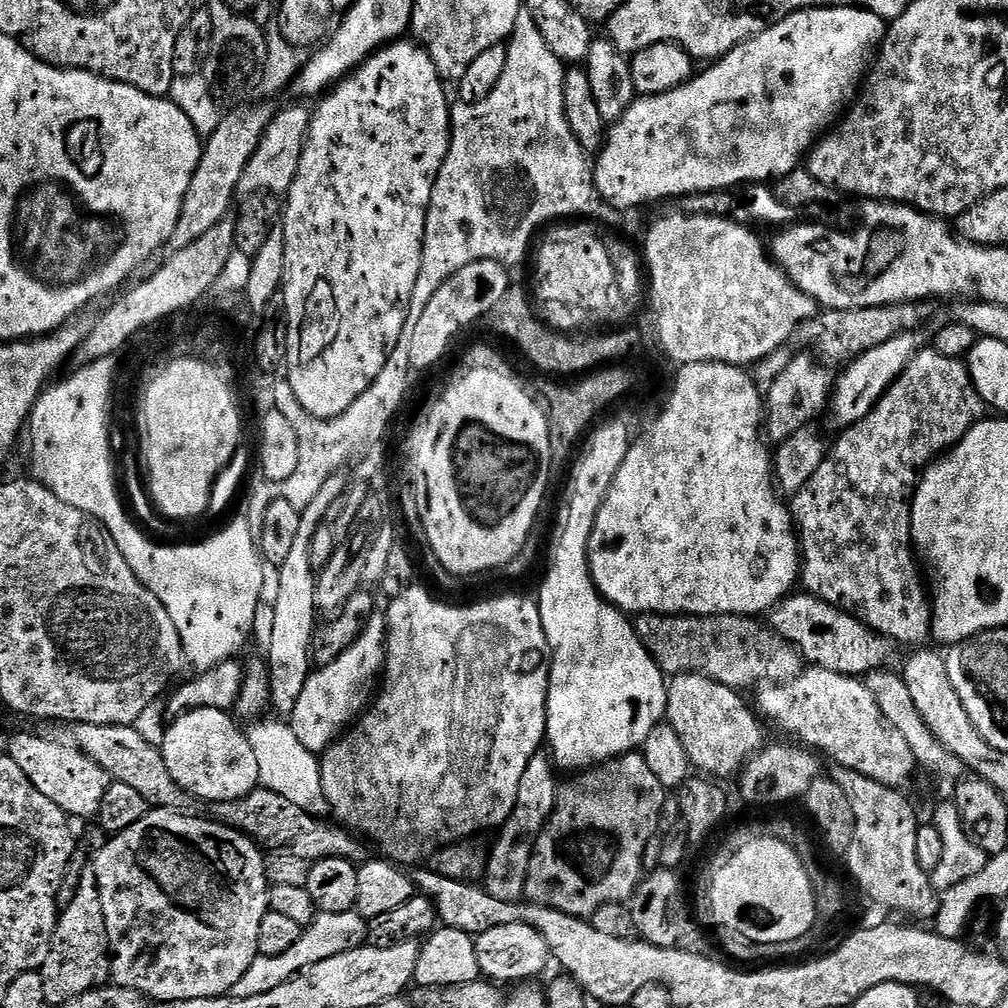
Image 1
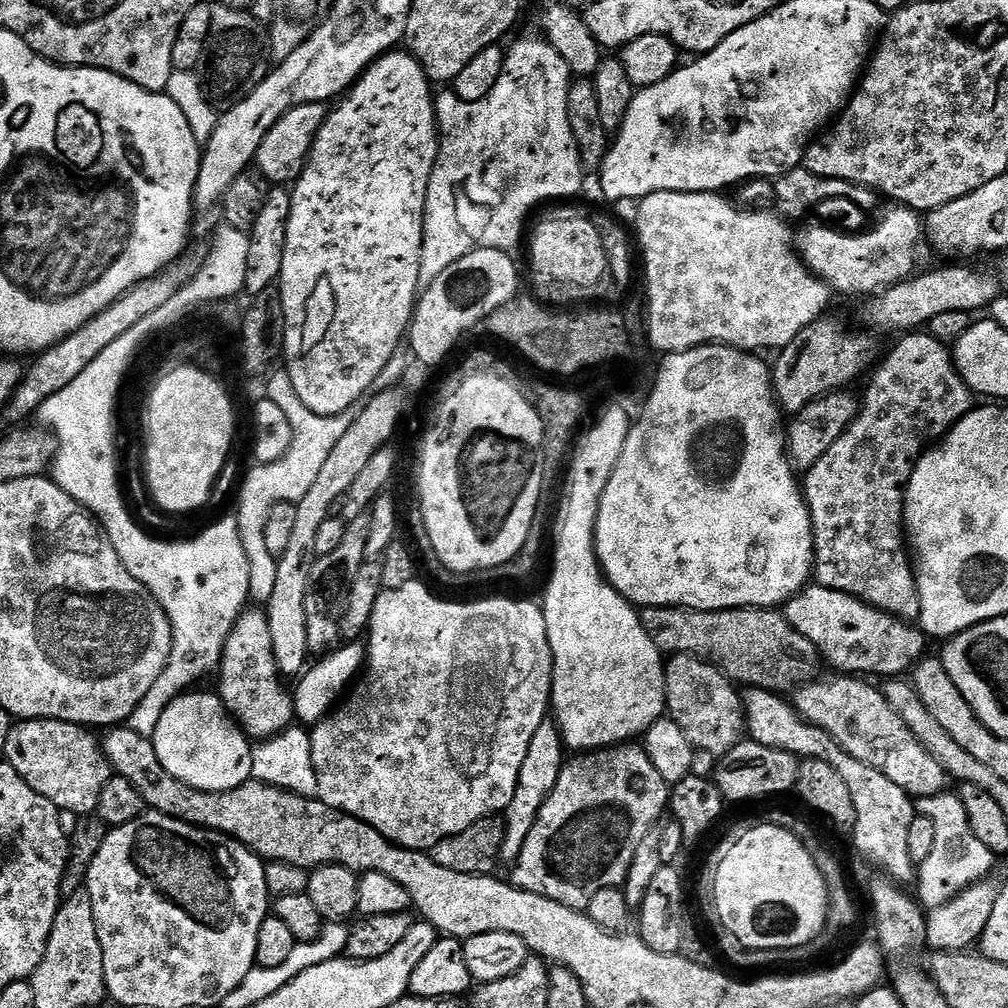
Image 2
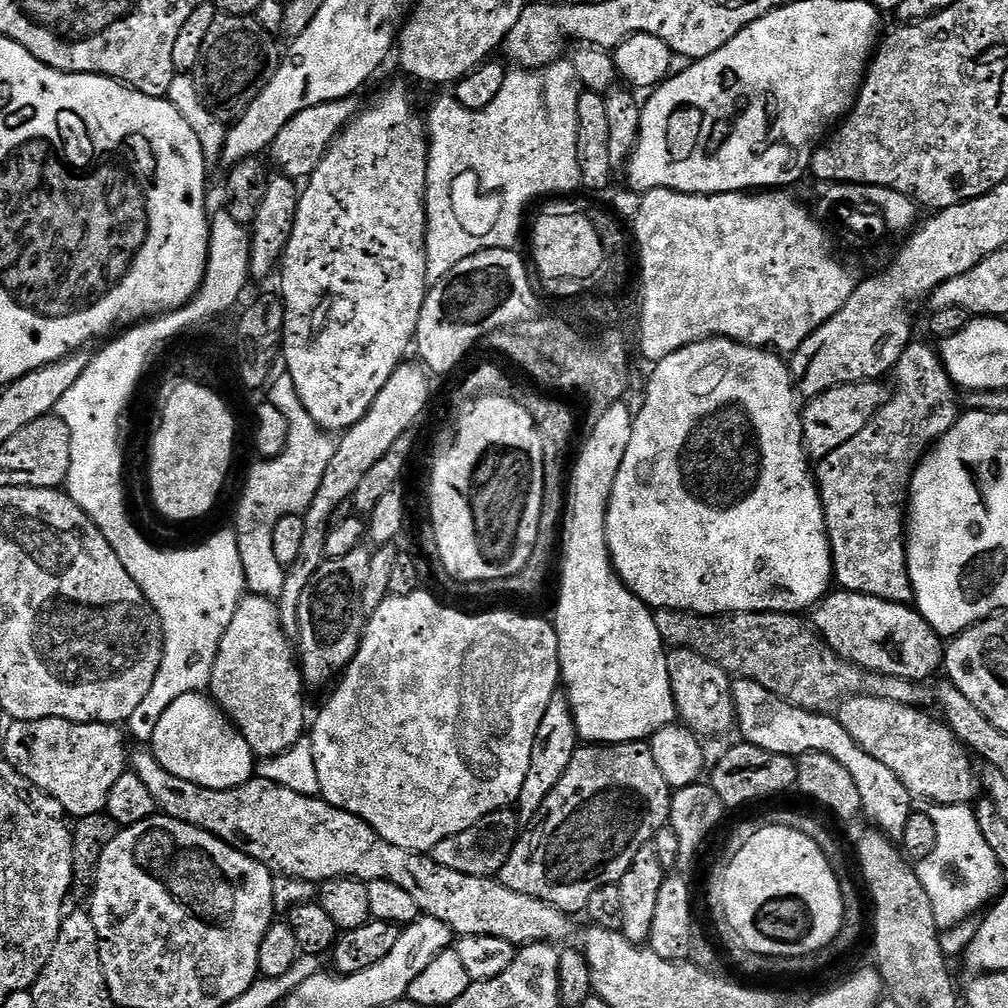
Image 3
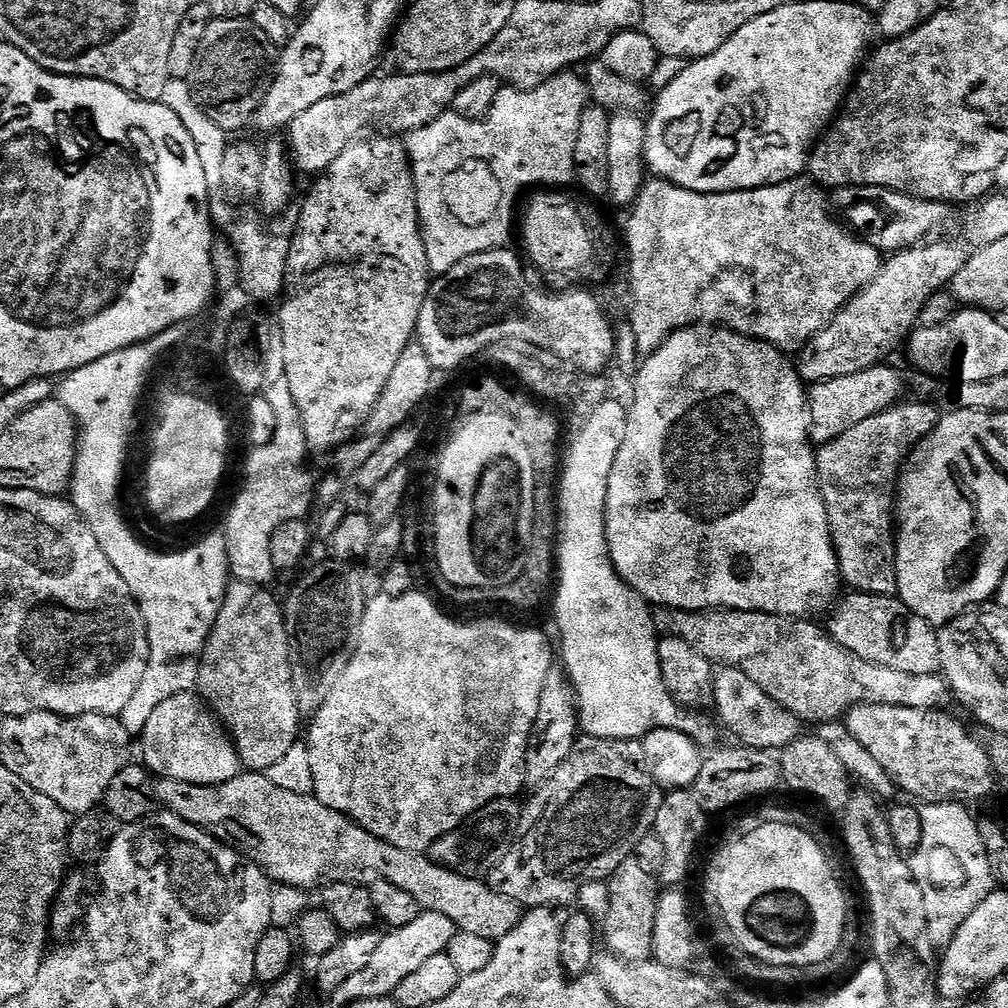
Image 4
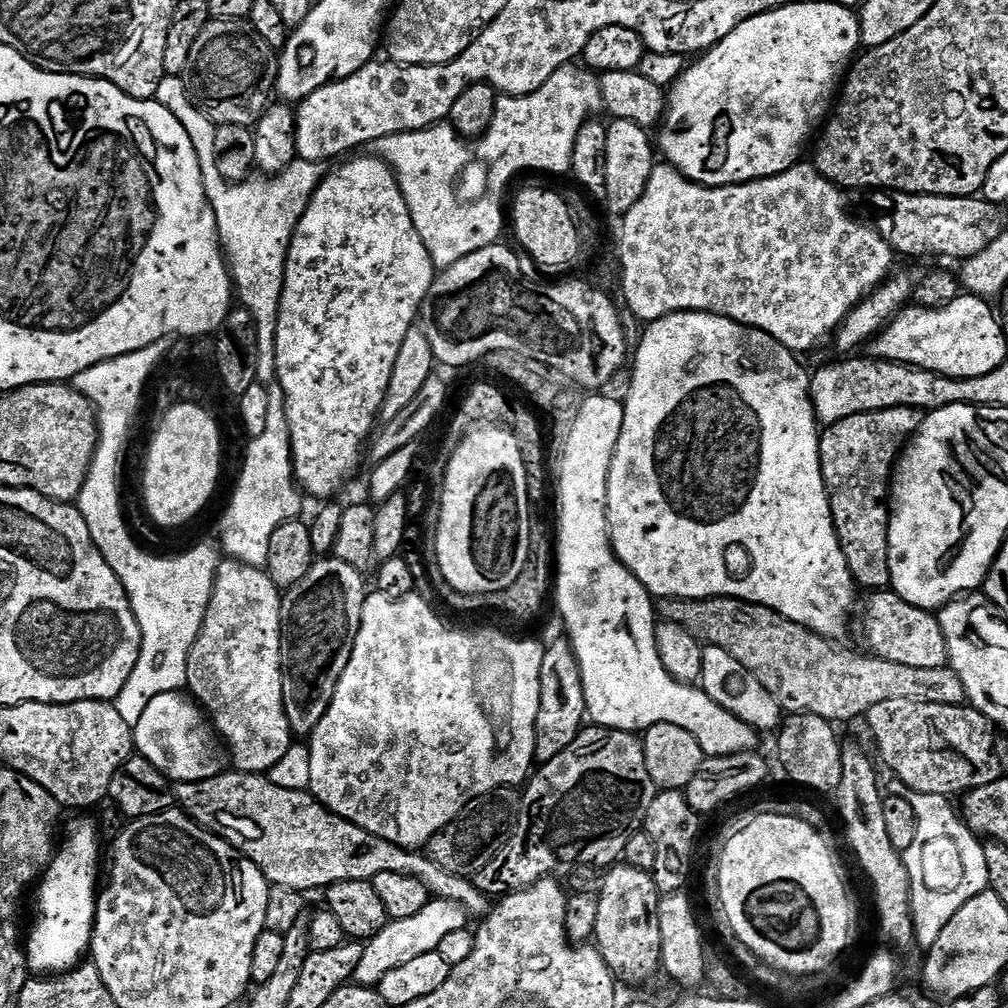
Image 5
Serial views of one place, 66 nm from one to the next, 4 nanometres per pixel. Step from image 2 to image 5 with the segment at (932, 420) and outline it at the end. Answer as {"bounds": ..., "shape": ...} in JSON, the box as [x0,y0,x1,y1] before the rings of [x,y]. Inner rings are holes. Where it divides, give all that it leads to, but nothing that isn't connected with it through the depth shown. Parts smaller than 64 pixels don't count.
{"bounds":[820,408,925,590],"shape":[[[891,408],[854,414],[854,418],[842,418],[842,422],[829,424],[823,429],[820,438],[820,465],[824,484],[828,487],[832,521],[836,527],[838,542],[842,546],[842,554],[846,554],[846,566],[850,566],[850,574],[861,589],[884,590],[891,585],[888,518],[892,474],[905,444],[920,429],[924,417],[925,413],[919,408]]]}

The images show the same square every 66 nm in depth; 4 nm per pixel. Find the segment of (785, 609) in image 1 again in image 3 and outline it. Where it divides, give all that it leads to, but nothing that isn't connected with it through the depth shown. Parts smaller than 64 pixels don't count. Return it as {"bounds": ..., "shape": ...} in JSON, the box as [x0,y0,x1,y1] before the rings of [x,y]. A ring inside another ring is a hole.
{"bounds":[810,590,945,682],"shape":[[[832,590],[817,601],[810,614],[816,635],[842,660],[849,660],[867,672],[924,682],[927,676],[941,671],[945,641],[915,607],[857,592]]]}

